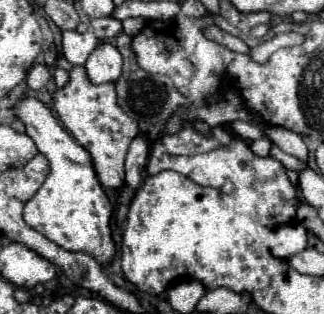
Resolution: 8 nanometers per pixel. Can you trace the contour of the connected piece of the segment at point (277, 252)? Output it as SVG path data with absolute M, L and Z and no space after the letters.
M282 225L268 237L268 249L278 259L294 257L308 247L308 231L302 225Z

